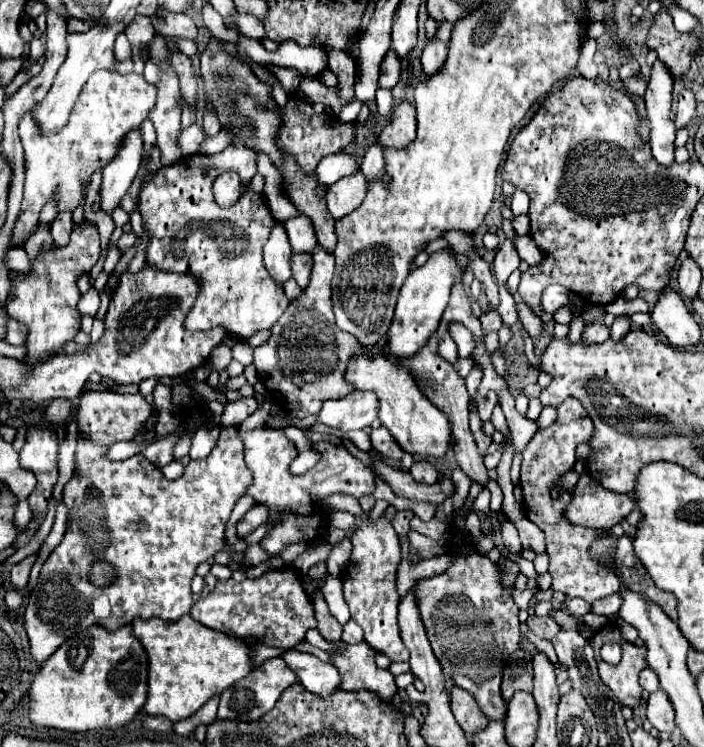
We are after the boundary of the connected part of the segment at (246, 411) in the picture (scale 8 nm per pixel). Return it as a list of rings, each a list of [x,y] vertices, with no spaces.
[[[239,397],[235,403],[227,403],[225,405],[225,413],[223,413],[223,425],[229,427],[237,421],[245,421],[255,409],[257,409],[257,399],[255,397]]]

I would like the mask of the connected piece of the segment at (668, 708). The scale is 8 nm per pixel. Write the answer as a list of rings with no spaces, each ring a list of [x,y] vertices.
[[[663,689],[651,693],[647,701],[647,719],[657,731],[673,731],[675,729],[675,717],[673,717],[673,705],[669,697],[663,693]]]

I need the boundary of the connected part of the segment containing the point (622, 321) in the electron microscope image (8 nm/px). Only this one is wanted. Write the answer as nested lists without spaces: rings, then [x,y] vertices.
[[[617,315],[613,325],[611,325],[611,339],[615,339],[615,341],[623,339],[629,333],[629,329],[631,329],[631,317],[629,315]]]

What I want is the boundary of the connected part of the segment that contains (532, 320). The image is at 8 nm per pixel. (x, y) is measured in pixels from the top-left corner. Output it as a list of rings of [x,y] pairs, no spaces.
[[[519,303],[517,305],[517,311],[519,311],[519,319],[523,323],[523,327],[527,329],[529,337],[535,341],[541,337],[541,331],[543,331],[543,321],[525,305],[525,303]]]

